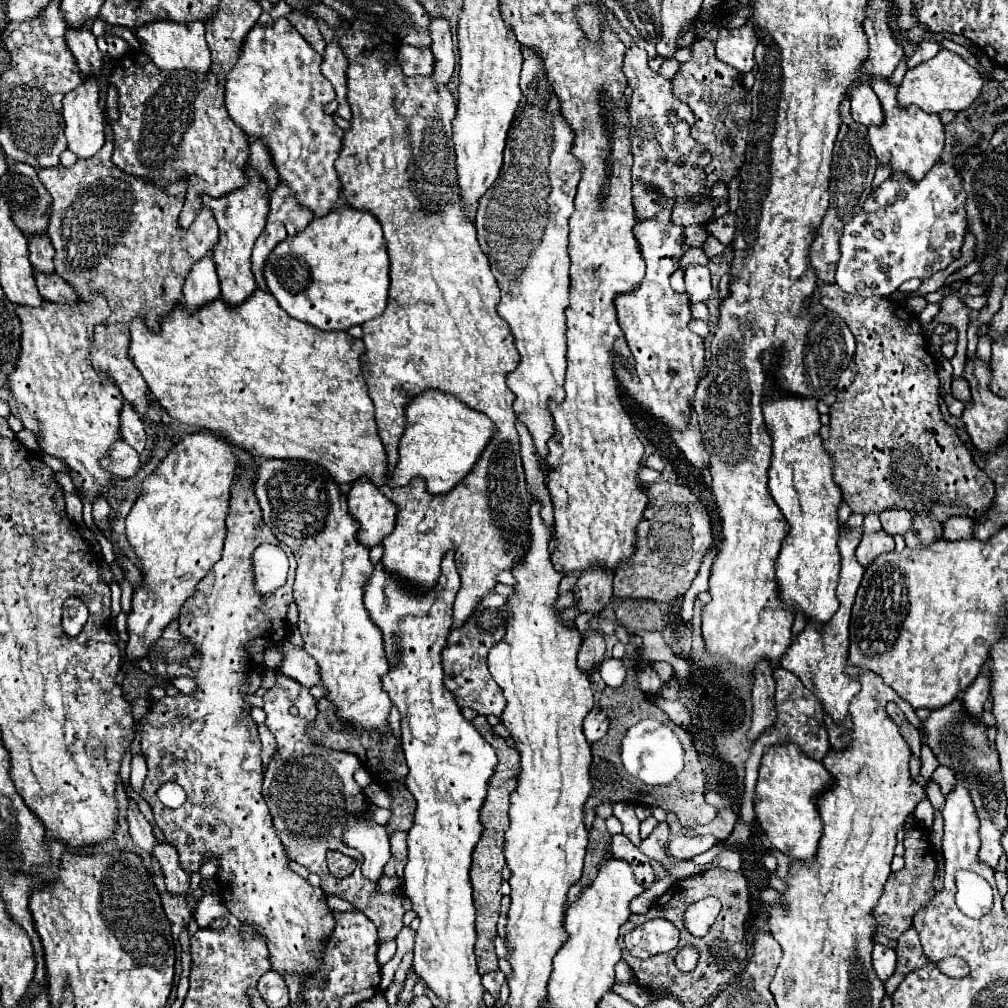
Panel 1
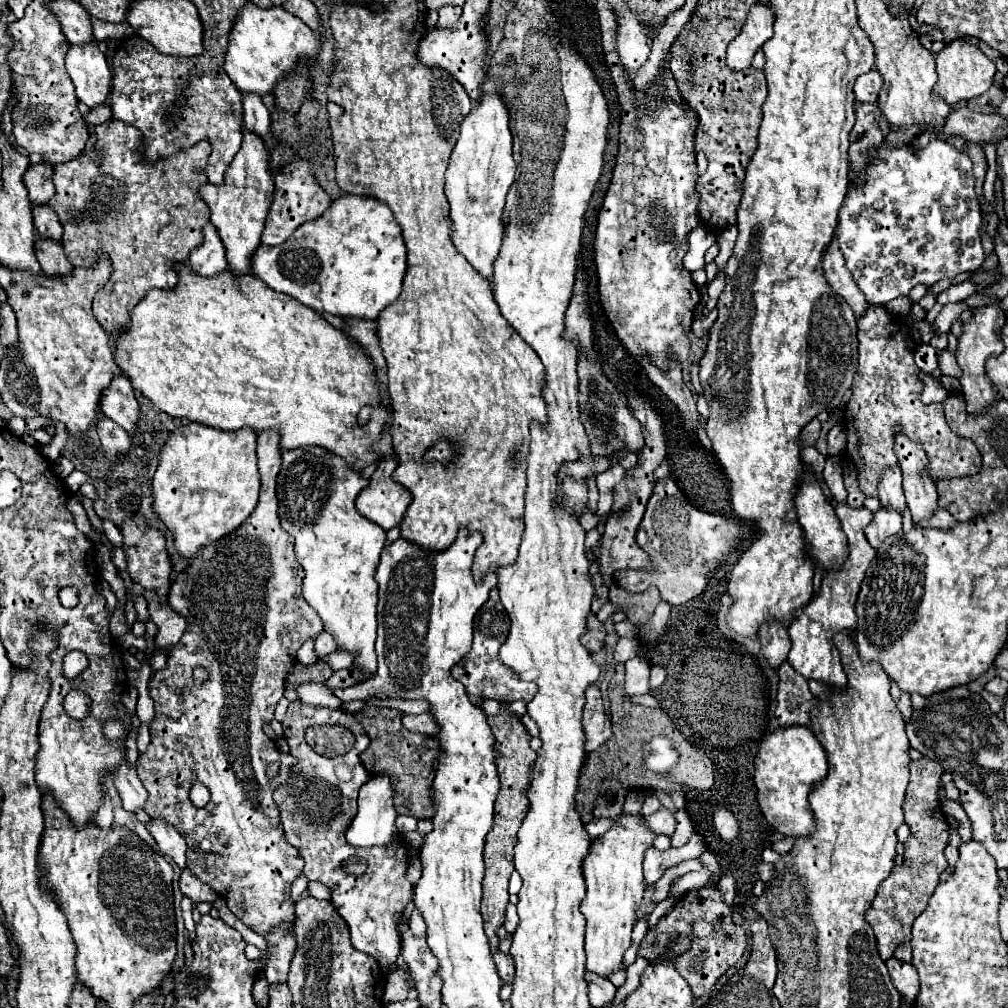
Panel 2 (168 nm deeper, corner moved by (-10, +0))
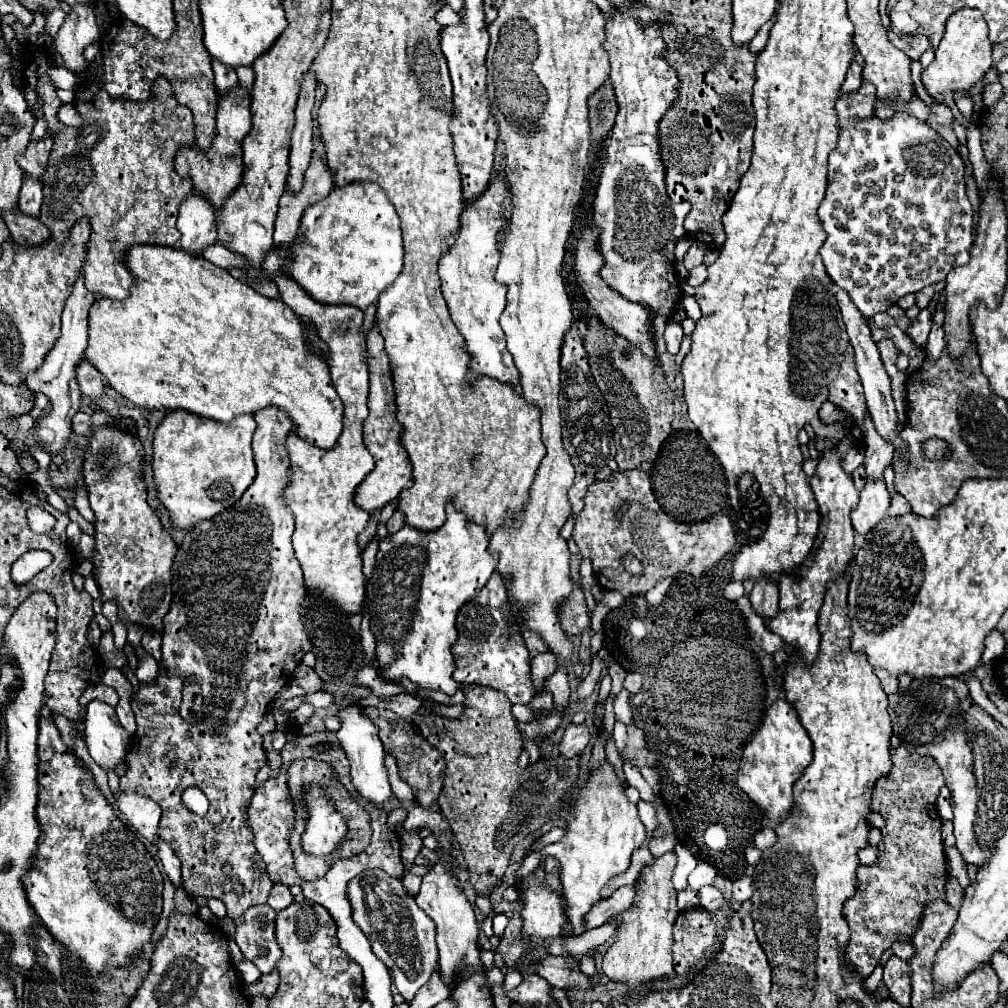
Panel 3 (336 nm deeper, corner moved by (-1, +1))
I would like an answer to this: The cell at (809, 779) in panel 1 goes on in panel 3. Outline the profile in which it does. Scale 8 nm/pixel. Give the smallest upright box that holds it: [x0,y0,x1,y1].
[736,698,812,820]

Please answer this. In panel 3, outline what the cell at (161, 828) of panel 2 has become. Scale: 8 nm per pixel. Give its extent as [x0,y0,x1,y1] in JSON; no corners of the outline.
[116,792,162,840]

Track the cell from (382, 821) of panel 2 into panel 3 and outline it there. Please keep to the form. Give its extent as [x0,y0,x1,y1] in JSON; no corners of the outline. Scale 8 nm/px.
[336,704,392,804]

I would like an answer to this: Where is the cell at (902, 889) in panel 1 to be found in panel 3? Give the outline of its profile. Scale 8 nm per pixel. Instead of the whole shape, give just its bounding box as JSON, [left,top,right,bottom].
[842,746,946,978]

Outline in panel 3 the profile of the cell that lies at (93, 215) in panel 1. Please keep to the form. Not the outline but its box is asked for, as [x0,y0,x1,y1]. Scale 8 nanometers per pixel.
[40,76,194,298]

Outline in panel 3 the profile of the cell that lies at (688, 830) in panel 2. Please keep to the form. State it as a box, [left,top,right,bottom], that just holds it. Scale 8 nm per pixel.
[602,851,680,988]

